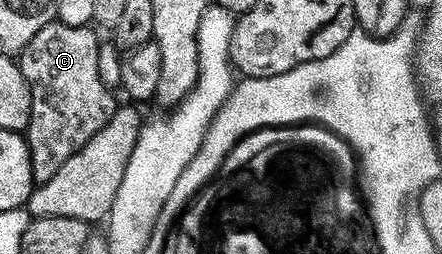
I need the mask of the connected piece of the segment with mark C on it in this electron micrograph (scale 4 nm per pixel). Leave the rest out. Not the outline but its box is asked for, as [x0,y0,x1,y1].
[18,20,118,184]

